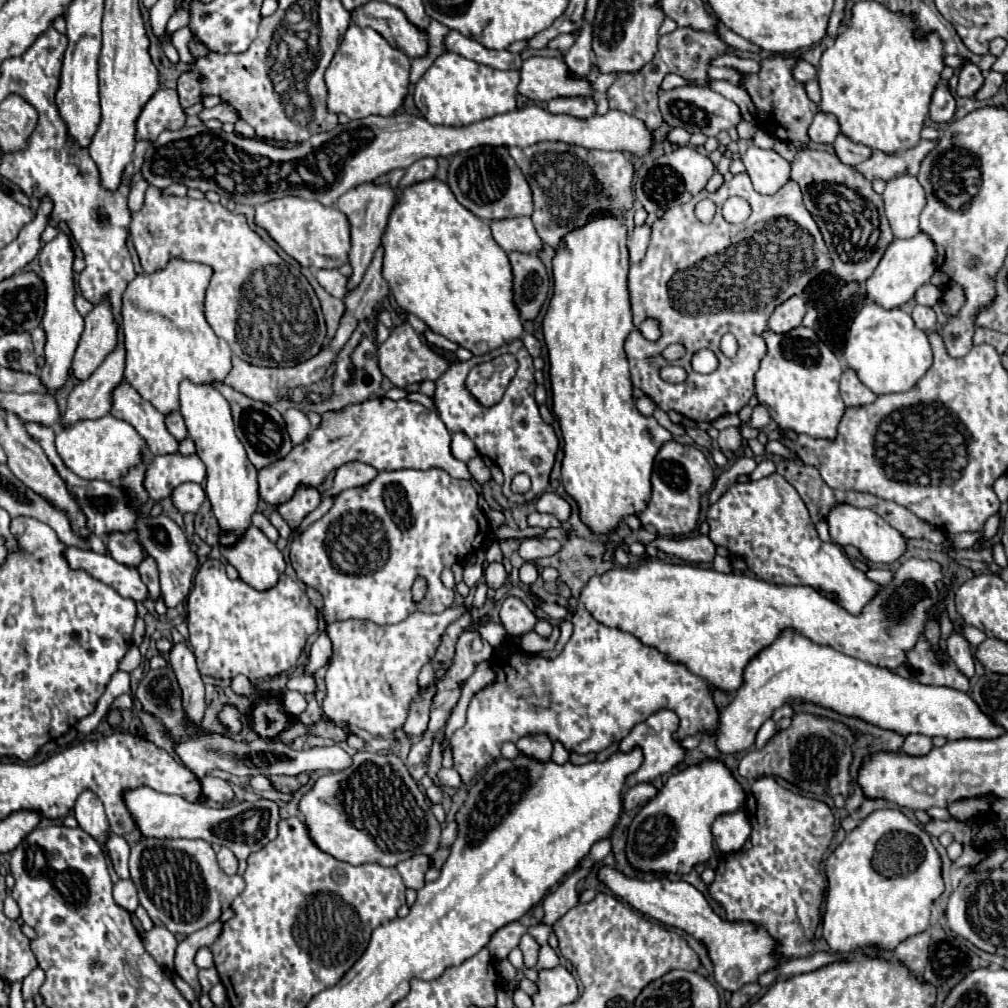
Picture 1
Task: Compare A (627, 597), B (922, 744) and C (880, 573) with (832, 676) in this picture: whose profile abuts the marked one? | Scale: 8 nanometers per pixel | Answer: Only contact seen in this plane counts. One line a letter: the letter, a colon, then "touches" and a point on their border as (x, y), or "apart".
A: touches (813, 642)
B: touches (919, 733)
C: apart

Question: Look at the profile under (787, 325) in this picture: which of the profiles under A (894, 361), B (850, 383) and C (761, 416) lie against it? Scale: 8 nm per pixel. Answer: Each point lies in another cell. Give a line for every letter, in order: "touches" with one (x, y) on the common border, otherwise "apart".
A: apart
B: apart
C: apart

